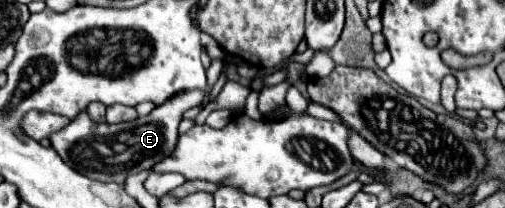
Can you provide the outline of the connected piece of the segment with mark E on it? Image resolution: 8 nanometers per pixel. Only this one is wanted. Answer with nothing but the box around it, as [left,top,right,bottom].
[51,90,205,184]

